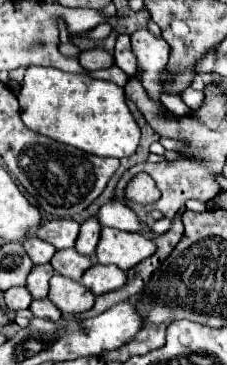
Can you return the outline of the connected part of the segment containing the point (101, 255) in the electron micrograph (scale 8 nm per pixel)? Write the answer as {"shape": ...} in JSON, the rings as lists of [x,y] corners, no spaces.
{"shape":[[[103,227],[95,257],[99,263],[113,263],[127,271],[151,257],[155,251],[157,245],[145,235]]]}

